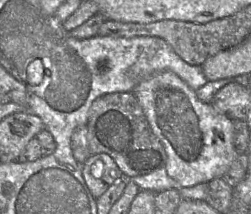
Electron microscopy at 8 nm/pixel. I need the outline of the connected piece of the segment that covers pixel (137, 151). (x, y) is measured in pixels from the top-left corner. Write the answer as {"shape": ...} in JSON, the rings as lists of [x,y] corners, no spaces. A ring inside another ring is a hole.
{"shape":[[[110,93],[100,96],[92,103],[88,120],[89,151],[109,155],[126,178],[148,174],[165,168],[167,155],[160,140],[150,125],[133,93]]]}

